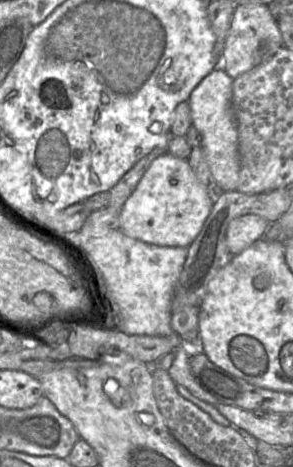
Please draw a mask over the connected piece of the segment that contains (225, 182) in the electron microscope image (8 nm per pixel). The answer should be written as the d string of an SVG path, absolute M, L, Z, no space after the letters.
M216 67L191 92L188 102L192 125L201 134L200 147L216 186L222 191L237 190L240 171L239 138L233 111L233 79Z

